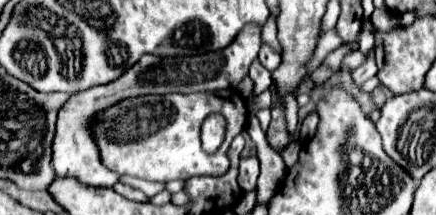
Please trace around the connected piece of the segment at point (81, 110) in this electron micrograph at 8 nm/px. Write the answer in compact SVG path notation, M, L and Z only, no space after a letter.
M246 25L236 35L236 39L222 51L210 51L210 53L192 55L192 57L144 55L134 67L130 67L118 79L72 95L58 113L56 137L54 137L54 145L52 145L52 151L54 151L52 165L56 169L56 175L78 179L80 183L86 183L88 187L112 187L114 183L118 183L120 175L102 167L96 143L90 135L90 123L98 111L118 103L120 99L138 97L138 95L198 93L198 91L216 91L216 89L238 87L238 83L244 79L244 75L248 75L250 63L258 57L258 51L260 51L260 27Z

